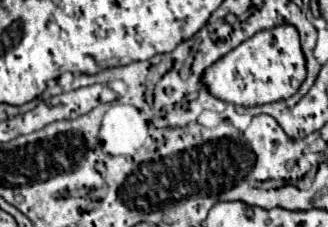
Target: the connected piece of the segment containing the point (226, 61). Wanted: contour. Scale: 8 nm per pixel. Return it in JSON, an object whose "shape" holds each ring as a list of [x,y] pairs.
{"shape":[[[282,24],[280,28],[262,30],[244,40],[224,58],[214,62],[202,74],[206,90],[222,102],[236,106],[262,106],[276,100],[290,98],[304,82],[304,54],[300,50],[300,38],[296,28]]]}

